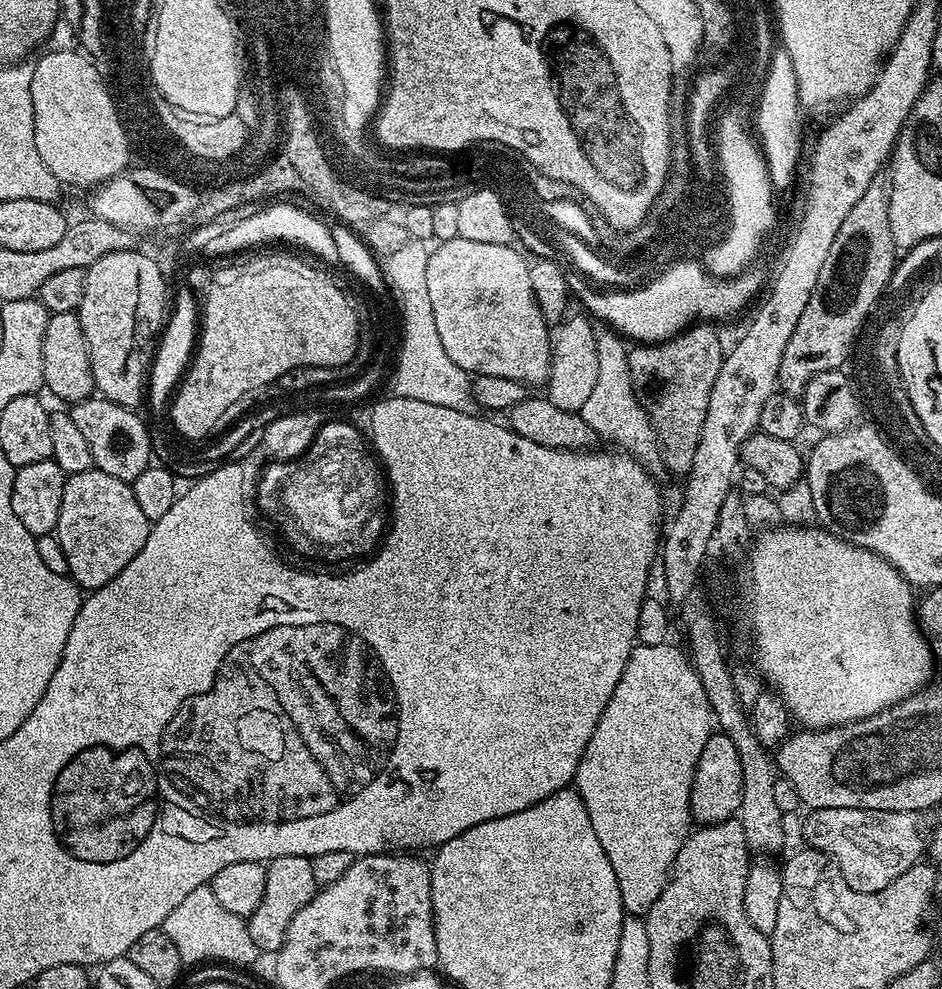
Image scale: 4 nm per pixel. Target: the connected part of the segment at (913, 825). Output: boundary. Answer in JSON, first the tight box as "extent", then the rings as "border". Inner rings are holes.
{"extent":[803,808,926,892],"border":[[[813,808],[807,813],[808,817],[804,820],[804,841],[803,843],[809,848],[816,848],[819,852],[824,852],[832,863],[838,866],[838,870],[846,878],[846,882],[854,890],[859,892],[877,892],[878,890],[886,890],[886,886],[890,886],[890,882],[894,882],[894,878],[898,878],[902,874],[906,874],[906,870],[910,870],[914,865],[921,863],[922,855],[926,850],[926,824],[922,821],[919,812],[891,812],[890,810],[866,810],[865,808]]]}

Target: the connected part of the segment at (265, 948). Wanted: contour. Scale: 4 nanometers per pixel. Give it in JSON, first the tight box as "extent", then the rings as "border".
{"extent":[246,856,318,954],"border":[[[283,856],[267,861],[266,890],[262,890],[262,902],[258,902],[258,910],[247,917],[246,923],[250,930],[257,953],[274,954],[286,938],[286,930],[290,926],[290,918],[316,897],[318,889],[314,882],[314,866],[306,856]]]}

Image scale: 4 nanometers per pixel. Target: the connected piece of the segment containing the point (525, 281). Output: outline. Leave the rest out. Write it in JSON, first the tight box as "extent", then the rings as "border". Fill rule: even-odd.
{"extent":[426,238,552,386],"border":[[[454,238],[437,243],[430,254],[430,262],[426,266],[426,287],[430,293],[430,306],[434,306],[434,326],[438,326],[438,338],[442,338],[442,347],[450,354],[450,362],[454,362],[462,371],[481,376],[494,374],[494,378],[514,378],[525,386],[543,385],[548,378],[552,365],[552,340],[550,325],[544,321],[542,310],[534,298],[534,290],[530,286],[530,264],[515,252],[512,244],[495,244],[494,242],[470,242],[470,238]]]}

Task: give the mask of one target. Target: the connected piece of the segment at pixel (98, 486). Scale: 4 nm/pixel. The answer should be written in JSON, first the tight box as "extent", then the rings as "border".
{"extent":[54,466,150,590],"border":[[[93,466],[82,474],[74,474],[64,481],[62,490],[62,510],[58,510],[58,522],[54,533],[56,541],[62,546],[62,554],[66,554],[68,575],[81,589],[95,590],[106,586],[124,567],[132,561],[134,554],[146,546],[150,522],[146,514],[134,499],[129,481],[119,480],[102,469]]]}

